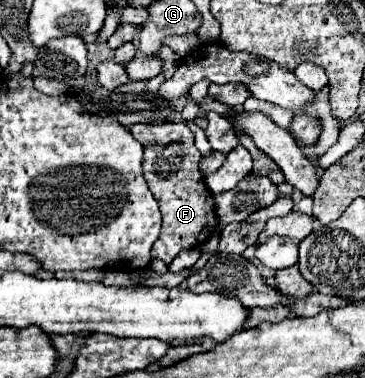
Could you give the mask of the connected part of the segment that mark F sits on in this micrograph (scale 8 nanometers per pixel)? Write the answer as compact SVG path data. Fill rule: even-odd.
M163 123L163 125L133 125L133 137L143 145L143 177L159 201L163 225L161 235L153 243L151 255L155 259L165 261L167 265L179 255L183 249L201 247L217 227L215 217L215 201L207 185L203 183L205 177L199 169L201 153L193 143L193 133L185 123ZM209 201L209 207L207 207ZM209 217L209 219L207 219Z

